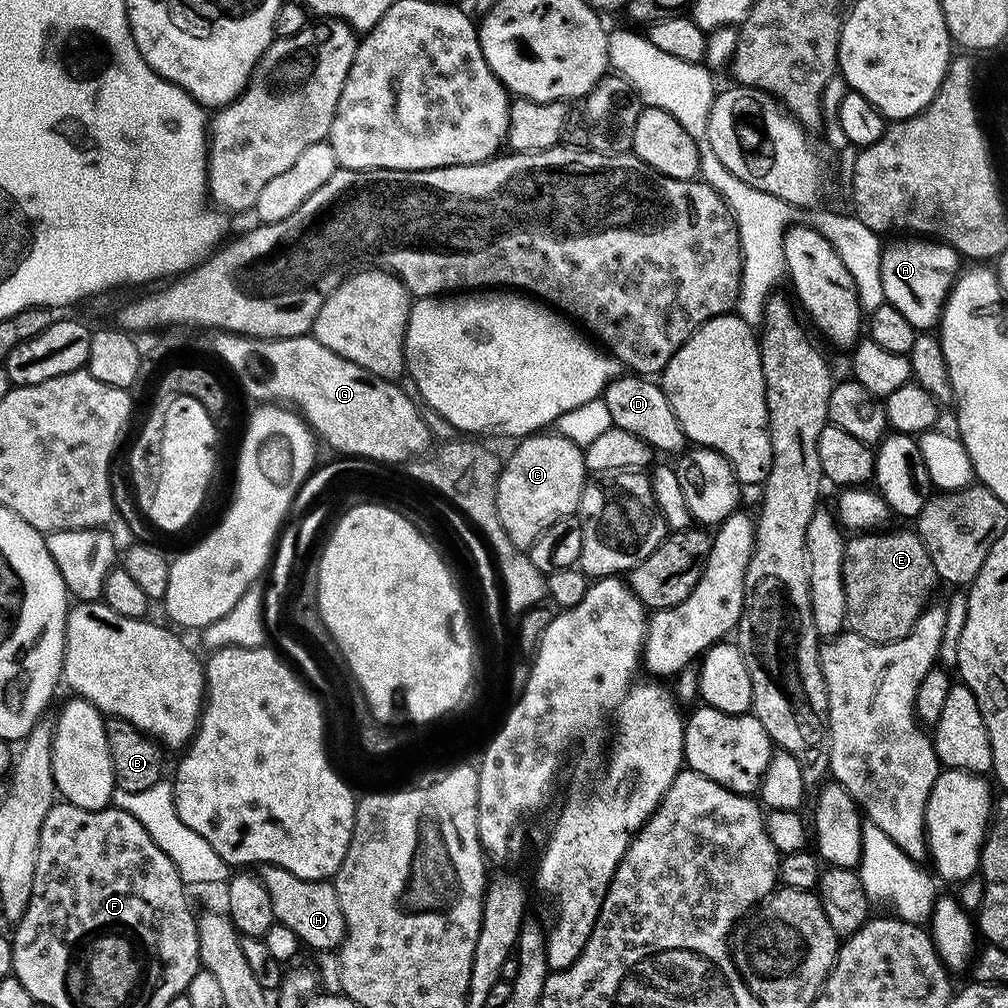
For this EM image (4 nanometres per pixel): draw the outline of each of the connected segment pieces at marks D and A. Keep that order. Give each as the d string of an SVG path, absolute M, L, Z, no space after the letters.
M621 374L605 386L602 399L606 410L610 410L613 428L627 430L636 438L642 438L642 442L646 442L657 453L679 453L685 447L684 431L678 426L678 418L674 418L674 410L670 410L663 387L655 379Z
M896 238L881 254L881 278L884 299L906 317L917 330L928 330L937 323L948 291L962 268L962 257L949 244L935 238Z

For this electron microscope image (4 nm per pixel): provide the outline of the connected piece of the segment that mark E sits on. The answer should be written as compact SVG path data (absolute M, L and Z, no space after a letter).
M869 530L853 535L844 546L847 627L871 644L906 638L938 585L934 562L930 562L930 554L926 554L926 546L915 531L888 531Z

